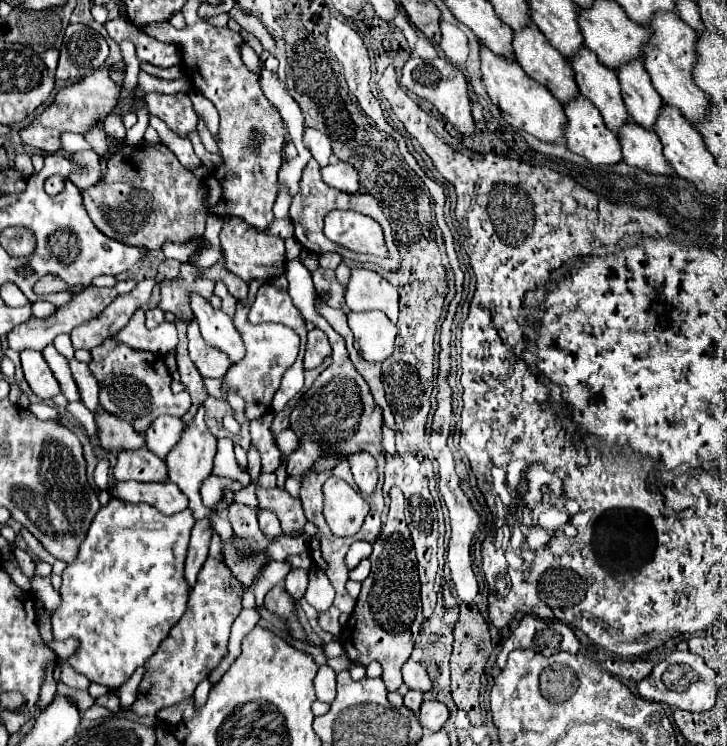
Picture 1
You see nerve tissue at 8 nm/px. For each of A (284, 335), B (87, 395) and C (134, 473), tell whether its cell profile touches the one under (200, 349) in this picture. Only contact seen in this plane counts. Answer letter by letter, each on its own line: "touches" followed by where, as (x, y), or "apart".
A: touches (226, 372)
B: apart
C: apart

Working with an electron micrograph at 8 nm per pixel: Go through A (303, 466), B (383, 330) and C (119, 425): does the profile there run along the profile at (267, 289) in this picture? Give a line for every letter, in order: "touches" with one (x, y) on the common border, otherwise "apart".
A: touches (296, 306)
B: apart
C: apart

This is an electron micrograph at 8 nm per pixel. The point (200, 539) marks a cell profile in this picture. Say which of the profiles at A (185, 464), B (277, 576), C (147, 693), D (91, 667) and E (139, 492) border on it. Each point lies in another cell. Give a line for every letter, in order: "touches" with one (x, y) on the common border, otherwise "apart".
A: touches (208, 519)
B: apart
C: touches (198, 573)
D: touches (185, 556)
E: apart

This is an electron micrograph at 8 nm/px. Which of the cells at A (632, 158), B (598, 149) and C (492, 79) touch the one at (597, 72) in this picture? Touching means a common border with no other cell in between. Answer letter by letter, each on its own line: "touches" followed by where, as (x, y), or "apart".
A: touches (621, 125)
B: touches (599, 112)
C: apart

